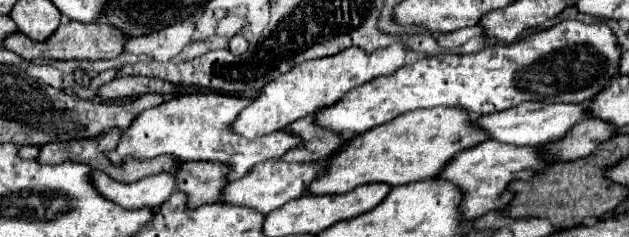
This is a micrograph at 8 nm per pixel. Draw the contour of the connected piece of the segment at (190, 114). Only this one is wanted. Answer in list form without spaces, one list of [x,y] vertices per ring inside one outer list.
[[[193,92],[183,96],[173,96],[165,100],[161,106],[143,110],[127,130],[123,130],[117,148],[107,152],[107,158],[113,164],[123,164],[125,158],[151,160],[157,156],[171,156],[173,160],[209,160],[221,162],[229,166],[227,180],[237,180],[251,168],[251,164],[281,158],[287,150],[295,148],[301,140],[299,136],[291,136],[287,132],[273,132],[261,136],[257,140],[247,140],[243,136],[235,136],[229,130],[231,120],[249,104],[245,98],[213,94],[213,92]]]

